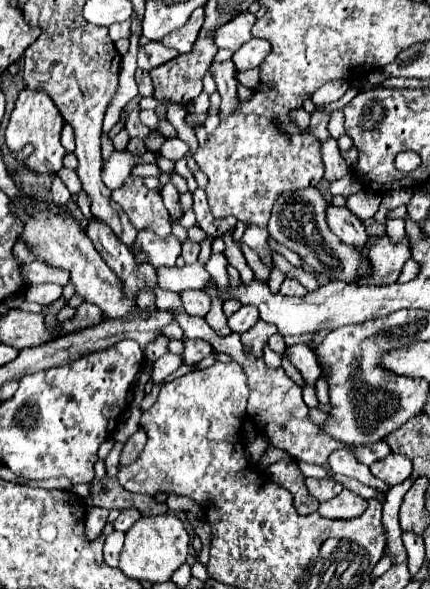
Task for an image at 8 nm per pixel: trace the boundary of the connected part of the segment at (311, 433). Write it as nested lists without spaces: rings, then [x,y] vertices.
[[[155,287],[153,292],[156,296],[155,305],[160,310],[171,311],[176,314],[177,323],[179,327],[183,329],[185,333],[185,339],[205,339],[207,343],[211,343],[211,347],[215,351],[221,351],[221,353],[227,353],[233,361],[237,361],[245,375],[247,375],[247,387],[249,387],[249,401],[247,401],[247,415],[253,419],[253,421],[263,421],[263,433],[269,437],[269,443],[277,449],[283,449],[287,451],[287,455],[291,455],[293,459],[297,461],[303,461],[303,463],[315,463],[315,465],[325,465],[329,455],[337,449],[343,449],[345,443],[339,443],[335,441],[331,435],[319,431],[319,425],[315,425],[311,419],[309,419],[309,409],[307,405],[303,403],[303,397],[301,397],[301,389],[285,375],[285,371],[281,367],[277,369],[271,369],[263,363],[261,357],[255,357],[255,355],[249,355],[245,353],[245,347],[241,343],[241,337],[231,333],[229,337],[219,337],[209,325],[205,319],[199,319],[199,317],[191,317],[187,315],[183,309],[183,305],[178,293],[165,291],[159,287]]]

